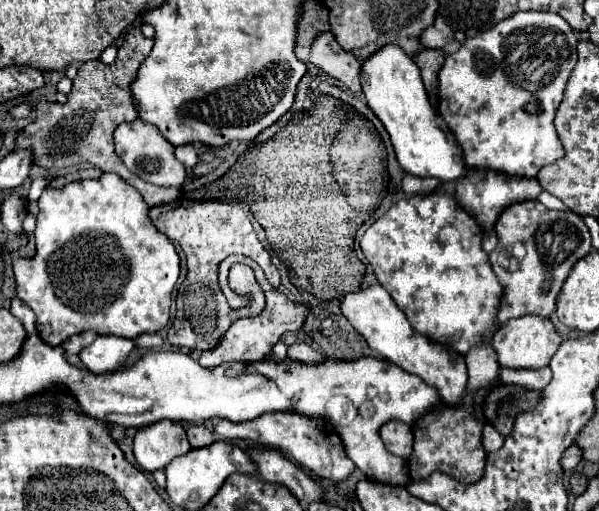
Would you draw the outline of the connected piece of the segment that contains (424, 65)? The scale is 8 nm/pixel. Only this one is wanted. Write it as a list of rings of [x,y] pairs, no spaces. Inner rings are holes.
[[[426,48],[414,56],[414,62],[420,68],[424,86],[430,96],[436,96],[436,74],[438,74],[440,66],[444,64],[444,58],[446,58],[446,54],[442,50],[426,50]]]

